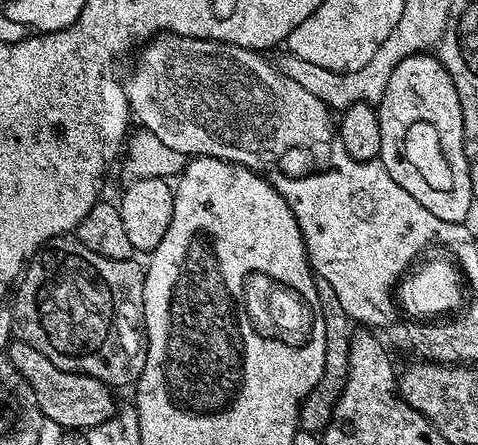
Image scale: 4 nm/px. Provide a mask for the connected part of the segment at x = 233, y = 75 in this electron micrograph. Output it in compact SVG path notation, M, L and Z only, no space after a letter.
M162 34L146 43L144 47L136 53L137 65L133 68L129 80L124 81L125 93L129 110L134 121L137 120L144 131L155 134L163 146L171 146L171 150L179 150L186 158L194 156L214 156L220 160L230 160L233 164L242 164L245 168L254 170L266 170L265 168L278 168L285 175L285 178L295 176L308 176L310 172L318 167L320 160L324 161L331 151L331 145L335 140L335 120L331 117L331 109L328 108L315 94L303 90L303 86L297 85L292 78L287 78L287 74L280 72L276 63L269 64L264 59L262 53L253 52L249 48L240 48L234 44L224 44L218 40L204 40L203 38L187 38L186 36L174 36L172 34Z

